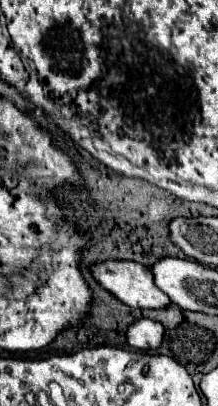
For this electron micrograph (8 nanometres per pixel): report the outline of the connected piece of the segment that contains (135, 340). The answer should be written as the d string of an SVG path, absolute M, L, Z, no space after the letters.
M140 319L128 329L128 343L138 351L154 351L162 345L164 329L162 323L156 323L152 319Z

